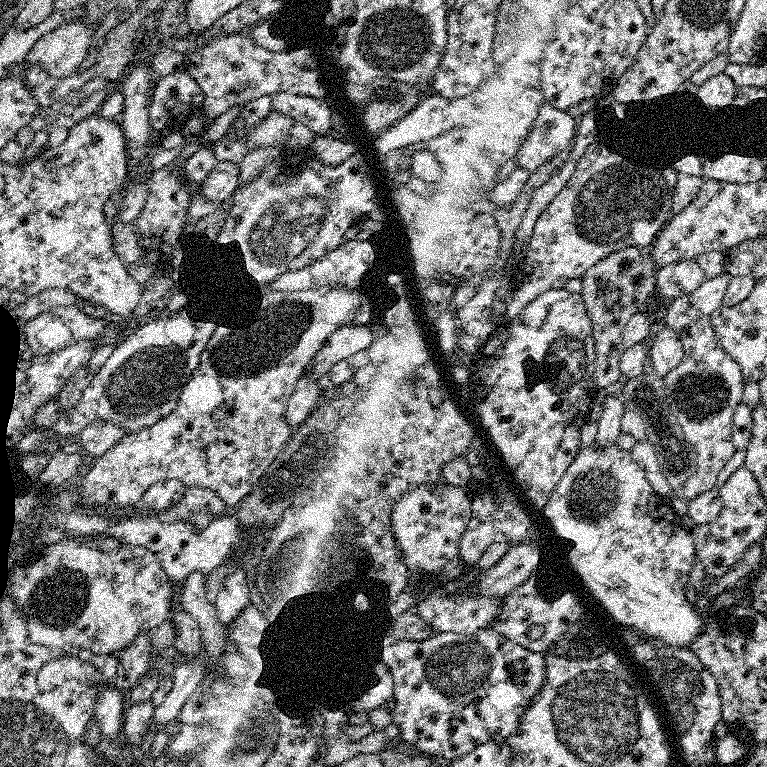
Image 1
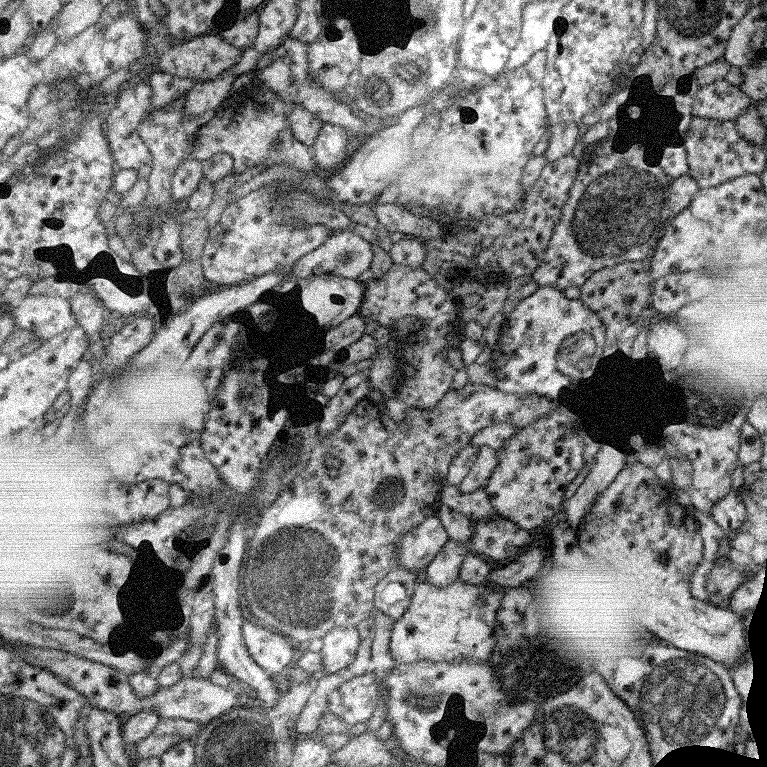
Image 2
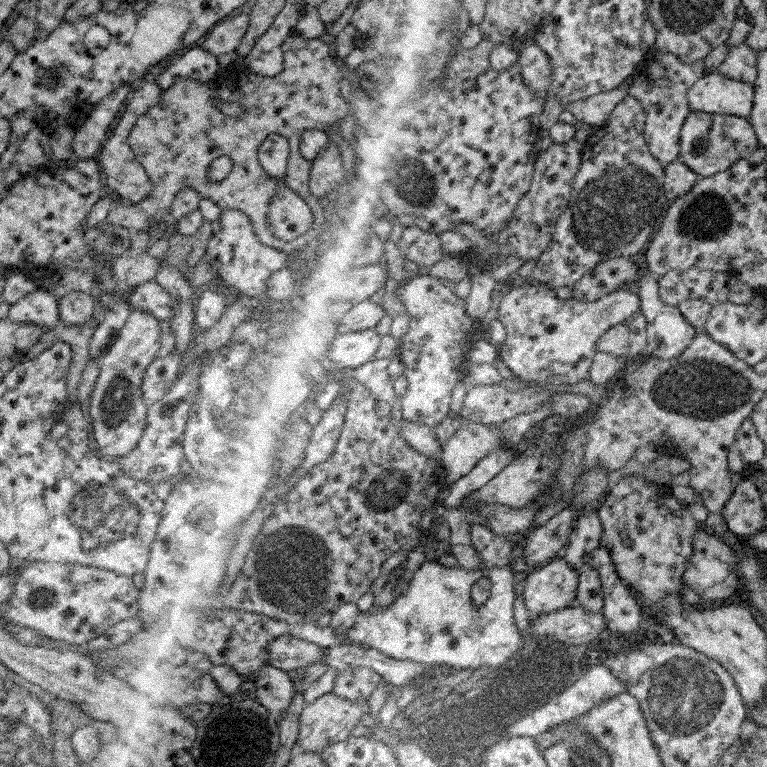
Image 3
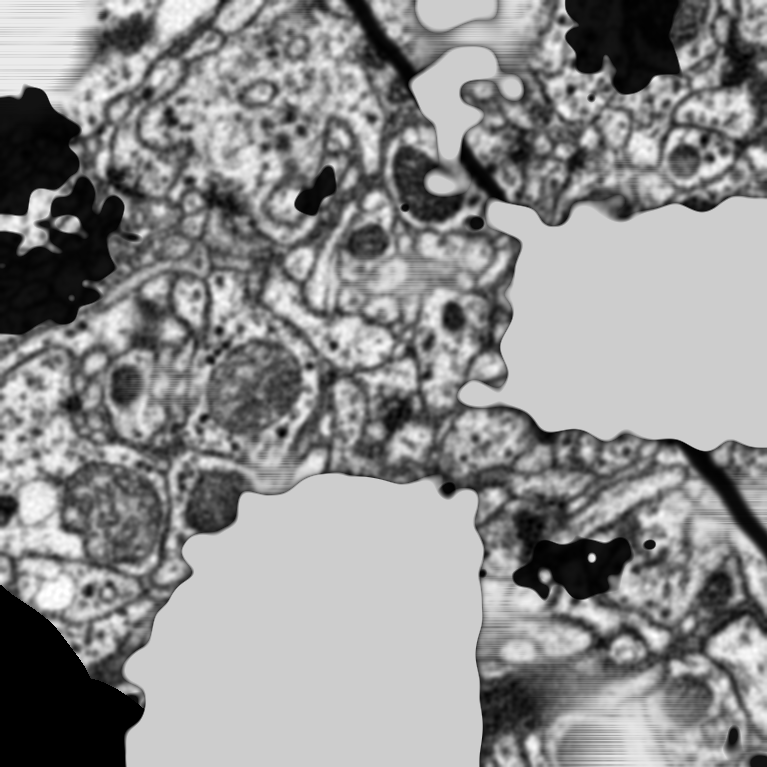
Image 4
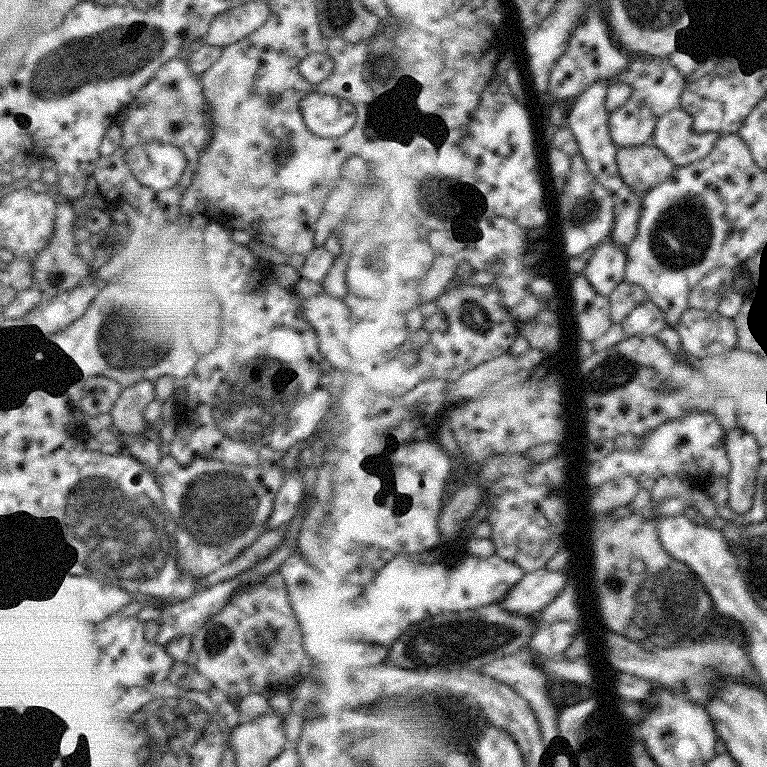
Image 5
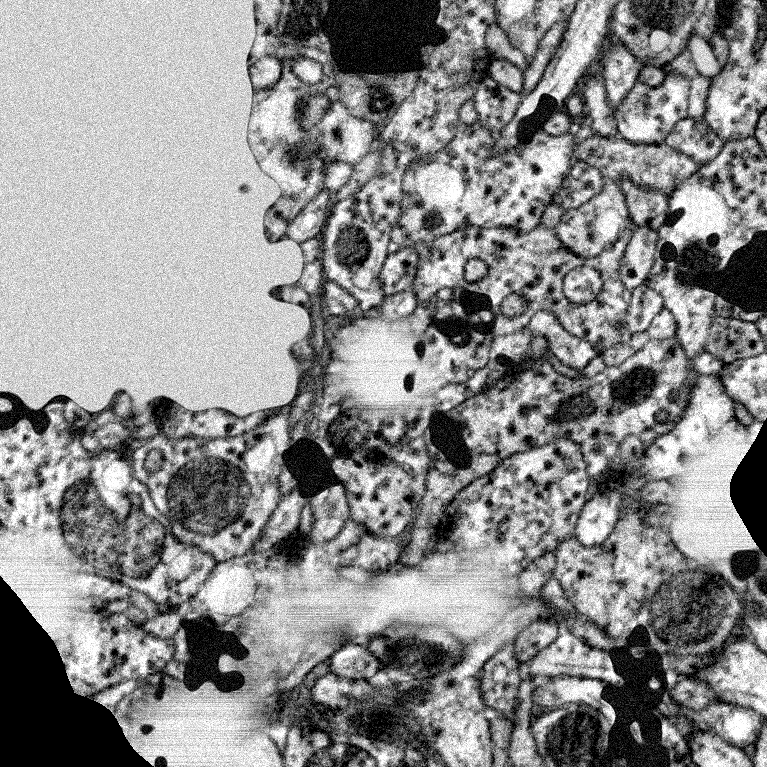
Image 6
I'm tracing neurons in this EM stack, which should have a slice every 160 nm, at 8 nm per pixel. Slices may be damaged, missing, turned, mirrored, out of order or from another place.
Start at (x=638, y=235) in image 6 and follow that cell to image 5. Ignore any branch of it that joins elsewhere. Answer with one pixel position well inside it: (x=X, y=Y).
(x=607, y=269)

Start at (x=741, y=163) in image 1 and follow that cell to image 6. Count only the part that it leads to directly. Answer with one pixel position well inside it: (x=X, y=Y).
(x=691, y=137)

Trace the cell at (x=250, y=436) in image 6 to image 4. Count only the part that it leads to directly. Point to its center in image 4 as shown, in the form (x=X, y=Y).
(x=213, y=496)

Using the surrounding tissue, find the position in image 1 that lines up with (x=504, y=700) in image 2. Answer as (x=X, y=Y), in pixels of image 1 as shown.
(x=530, y=679)

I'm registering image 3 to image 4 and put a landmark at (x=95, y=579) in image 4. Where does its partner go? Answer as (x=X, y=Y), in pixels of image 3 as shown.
(x=88, y=590)

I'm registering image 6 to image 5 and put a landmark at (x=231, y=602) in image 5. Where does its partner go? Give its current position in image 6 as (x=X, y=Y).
(x=221, y=594)

